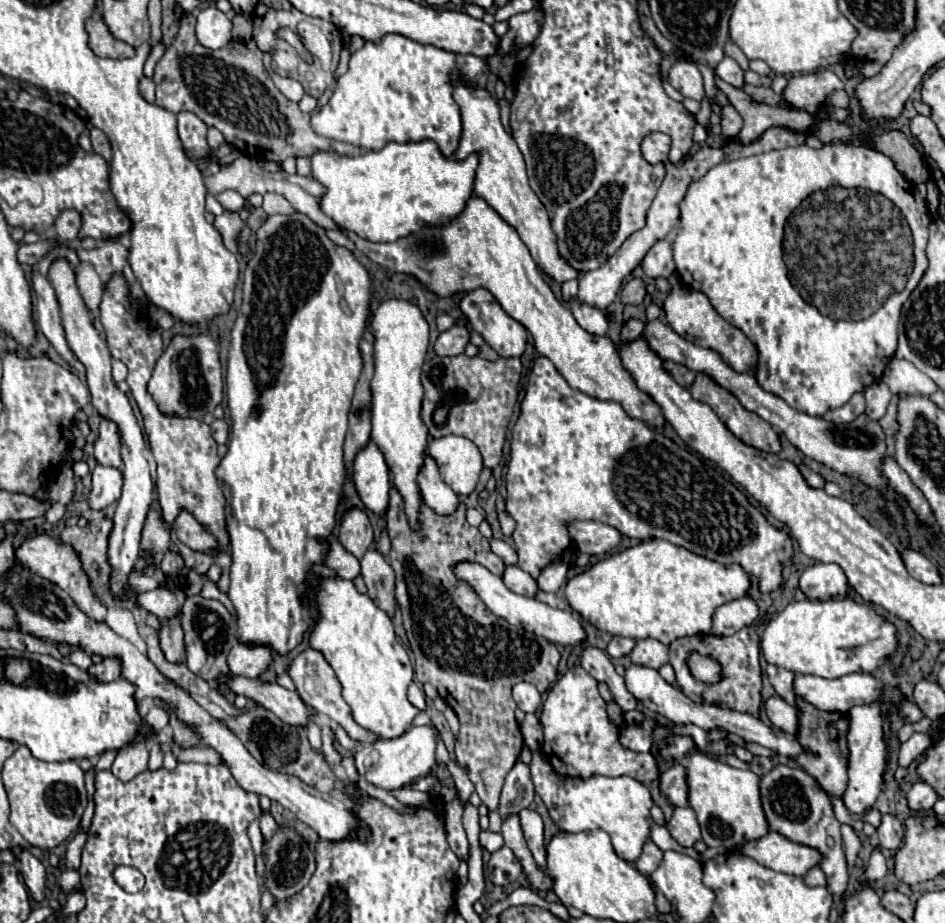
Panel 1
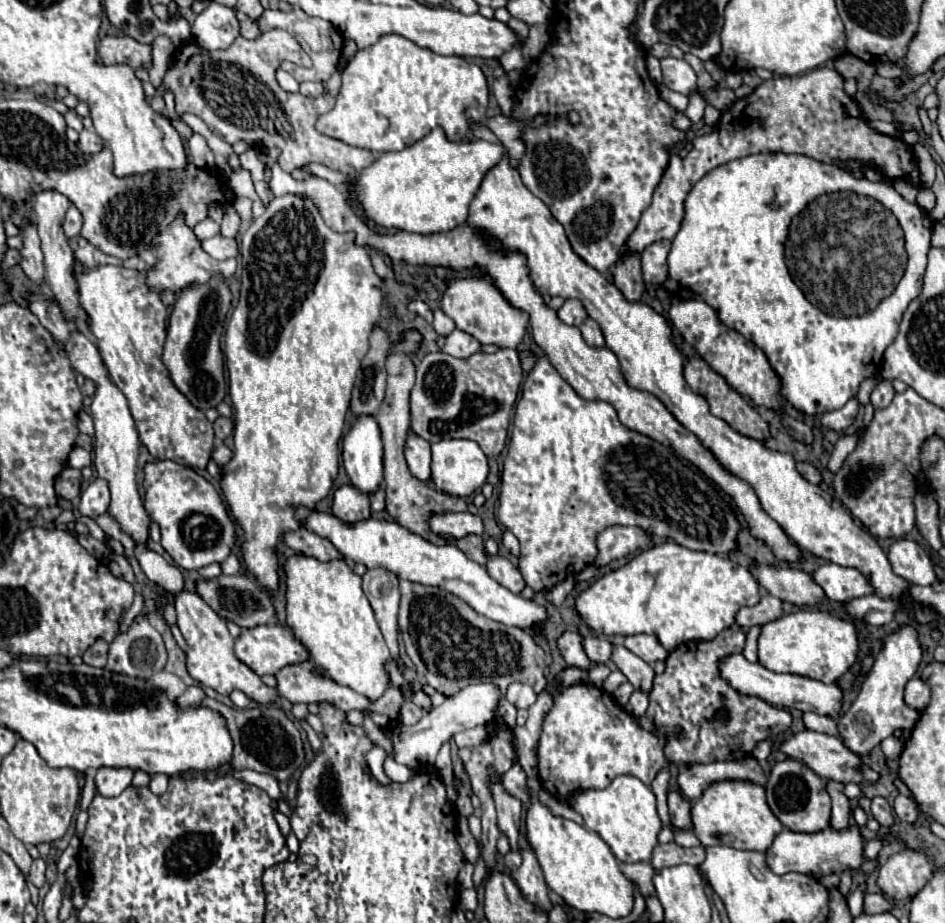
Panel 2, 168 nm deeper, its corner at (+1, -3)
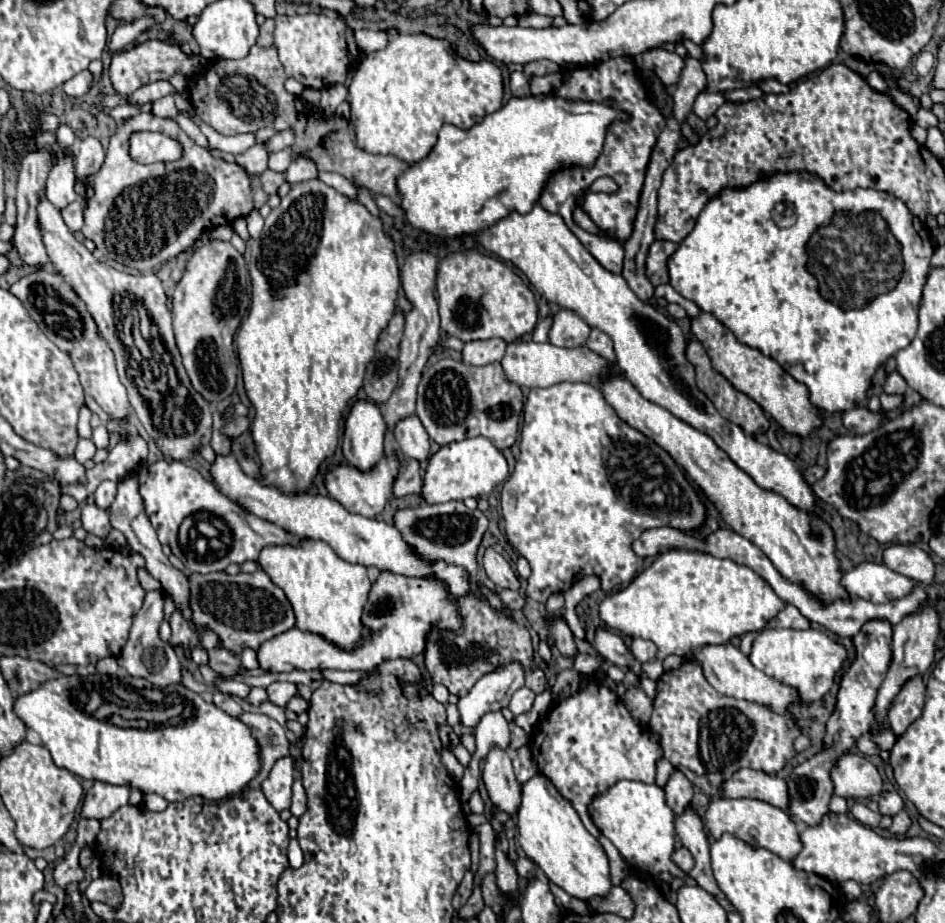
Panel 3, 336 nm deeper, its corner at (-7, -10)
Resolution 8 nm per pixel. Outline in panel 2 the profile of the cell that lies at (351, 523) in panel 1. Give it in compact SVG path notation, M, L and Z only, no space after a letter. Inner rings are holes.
M344 485L334 493L332 513L342 519L342 523L358 523L362 519L370 519L370 499L356 487Z

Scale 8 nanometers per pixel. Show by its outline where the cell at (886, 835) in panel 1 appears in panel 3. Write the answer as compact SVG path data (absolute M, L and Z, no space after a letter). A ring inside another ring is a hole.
M890 790L890 792L882 792L882 794L880 794L878 806L880 806L880 812L882 812L882 814L896 816L896 814L904 808L904 802L902 802L902 798L900 798L898 792Z

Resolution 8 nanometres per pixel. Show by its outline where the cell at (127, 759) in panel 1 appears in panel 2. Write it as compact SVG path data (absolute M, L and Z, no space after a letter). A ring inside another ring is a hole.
M100 767L94 781L96 789L104 797L120 795L126 787L130 787L134 771L126 771L126 767Z

